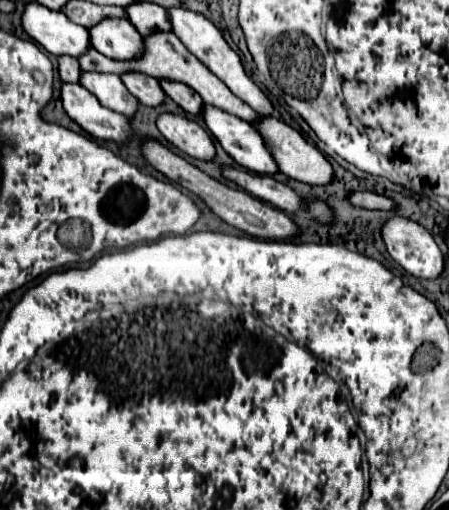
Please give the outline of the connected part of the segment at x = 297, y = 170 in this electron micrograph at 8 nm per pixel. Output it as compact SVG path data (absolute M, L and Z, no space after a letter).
M263 117L257 131L263 135L267 149L271 151L271 155L279 163L281 173L285 173L287 177L301 181L301 183L307 183L307 185L329 185L335 179L335 171L333 171L331 163L327 161L327 157L317 147L307 143L299 131L285 125L281 119Z

